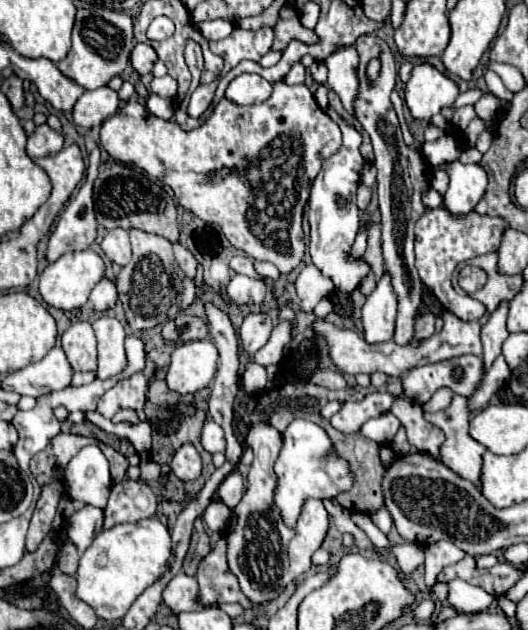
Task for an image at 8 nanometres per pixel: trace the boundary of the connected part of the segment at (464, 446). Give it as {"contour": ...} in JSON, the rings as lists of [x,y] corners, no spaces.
{"contour":[[[453,397],[455,407],[449,405],[439,413],[424,413],[424,418],[437,425],[445,433],[445,441],[439,447],[439,459],[443,465],[451,467],[459,477],[479,485],[481,457],[485,453],[483,445],[467,437],[469,409],[465,397]]]}

